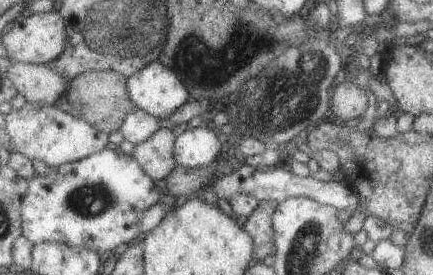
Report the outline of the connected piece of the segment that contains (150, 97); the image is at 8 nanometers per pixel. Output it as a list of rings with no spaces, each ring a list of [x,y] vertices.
[[[151,62],[126,77],[126,89],[137,109],[160,120],[189,101],[183,83],[161,62]]]

